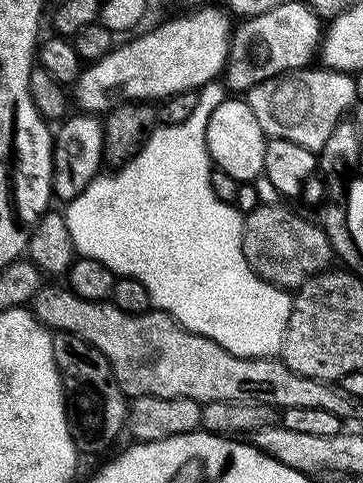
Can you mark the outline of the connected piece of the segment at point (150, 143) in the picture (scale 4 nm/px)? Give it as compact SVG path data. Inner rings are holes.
M214 80L201 87L197 93L195 109L191 112L192 120L183 120L183 124L175 124L174 126L158 125L150 138L145 141L145 146L134 158L129 159L116 172L109 172L113 174L102 173L97 181L91 183L75 201L64 207L63 213L67 220L67 228L71 228L73 249L78 255L94 258L103 264L107 264L107 268L111 268L114 275L139 280L143 284L143 288L147 288L156 309L165 311L183 328L215 340L215 344L227 348L227 352L231 352L240 358L271 358L280 355L281 345L285 339L287 320L291 316L291 308L293 307L293 294L281 289L280 286L273 286L271 283L265 282L249 267L241 239L243 215L236 205L219 200L219 196L215 196L215 188L211 188L211 163L206 144L207 124L211 120L213 112L219 108L219 104L225 102L226 97L227 91L222 81Z

